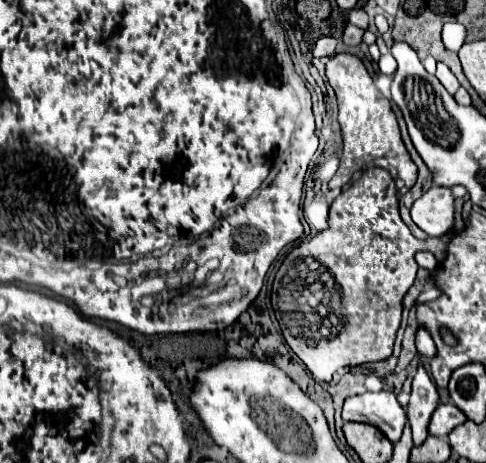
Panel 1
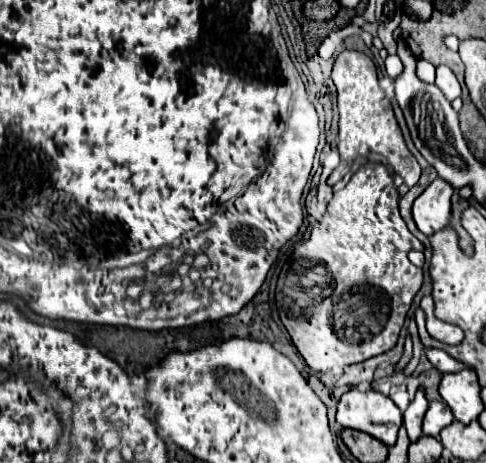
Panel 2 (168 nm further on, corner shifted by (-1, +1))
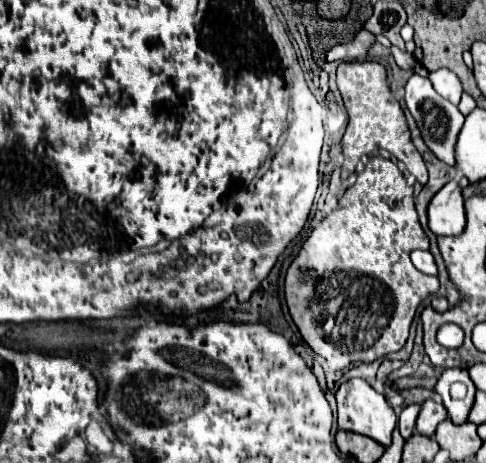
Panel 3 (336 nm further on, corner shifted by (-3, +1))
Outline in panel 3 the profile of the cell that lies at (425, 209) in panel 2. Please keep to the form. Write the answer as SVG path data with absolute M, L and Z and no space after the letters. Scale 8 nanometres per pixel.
M447 182L427 206L427 222L433 234L459 234L465 228L463 196L457 182Z

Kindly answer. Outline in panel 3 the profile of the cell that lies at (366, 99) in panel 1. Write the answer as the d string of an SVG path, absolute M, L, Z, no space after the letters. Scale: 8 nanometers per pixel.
M341 62L337 68L337 84L349 114L349 124L343 136L343 156L347 160L361 160L361 156L371 158L379 156L378 151L385 148L392 162L403 162L408 173L411 172L419 184L427 182L427 168L421 154L415 150L411 142L411 134L403 116L399 102L393 98L387 78L385 66L379 62Z

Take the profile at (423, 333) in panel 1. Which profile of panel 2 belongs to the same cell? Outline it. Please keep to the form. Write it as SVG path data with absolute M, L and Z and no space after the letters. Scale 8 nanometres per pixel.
M433 350L433 352L425 352L425 354L427 354L429 362L431 362L437 370L441 370L441 372L459 372L459 370L469 368L469 366L465 366L463 362L453 360L449 354L445 354L445 352L441 352L441 350Z

